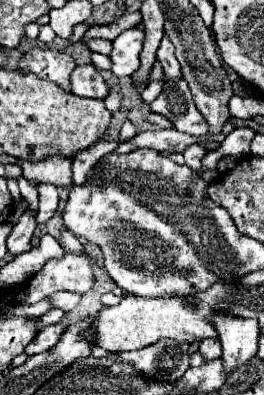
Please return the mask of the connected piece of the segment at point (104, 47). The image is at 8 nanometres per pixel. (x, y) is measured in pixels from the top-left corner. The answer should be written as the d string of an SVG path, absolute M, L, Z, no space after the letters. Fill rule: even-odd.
M92 38L86 42L86 46L92 52L100 52L100 54L108 54L112 50L112 42L110 40L102 40L102 38Z

